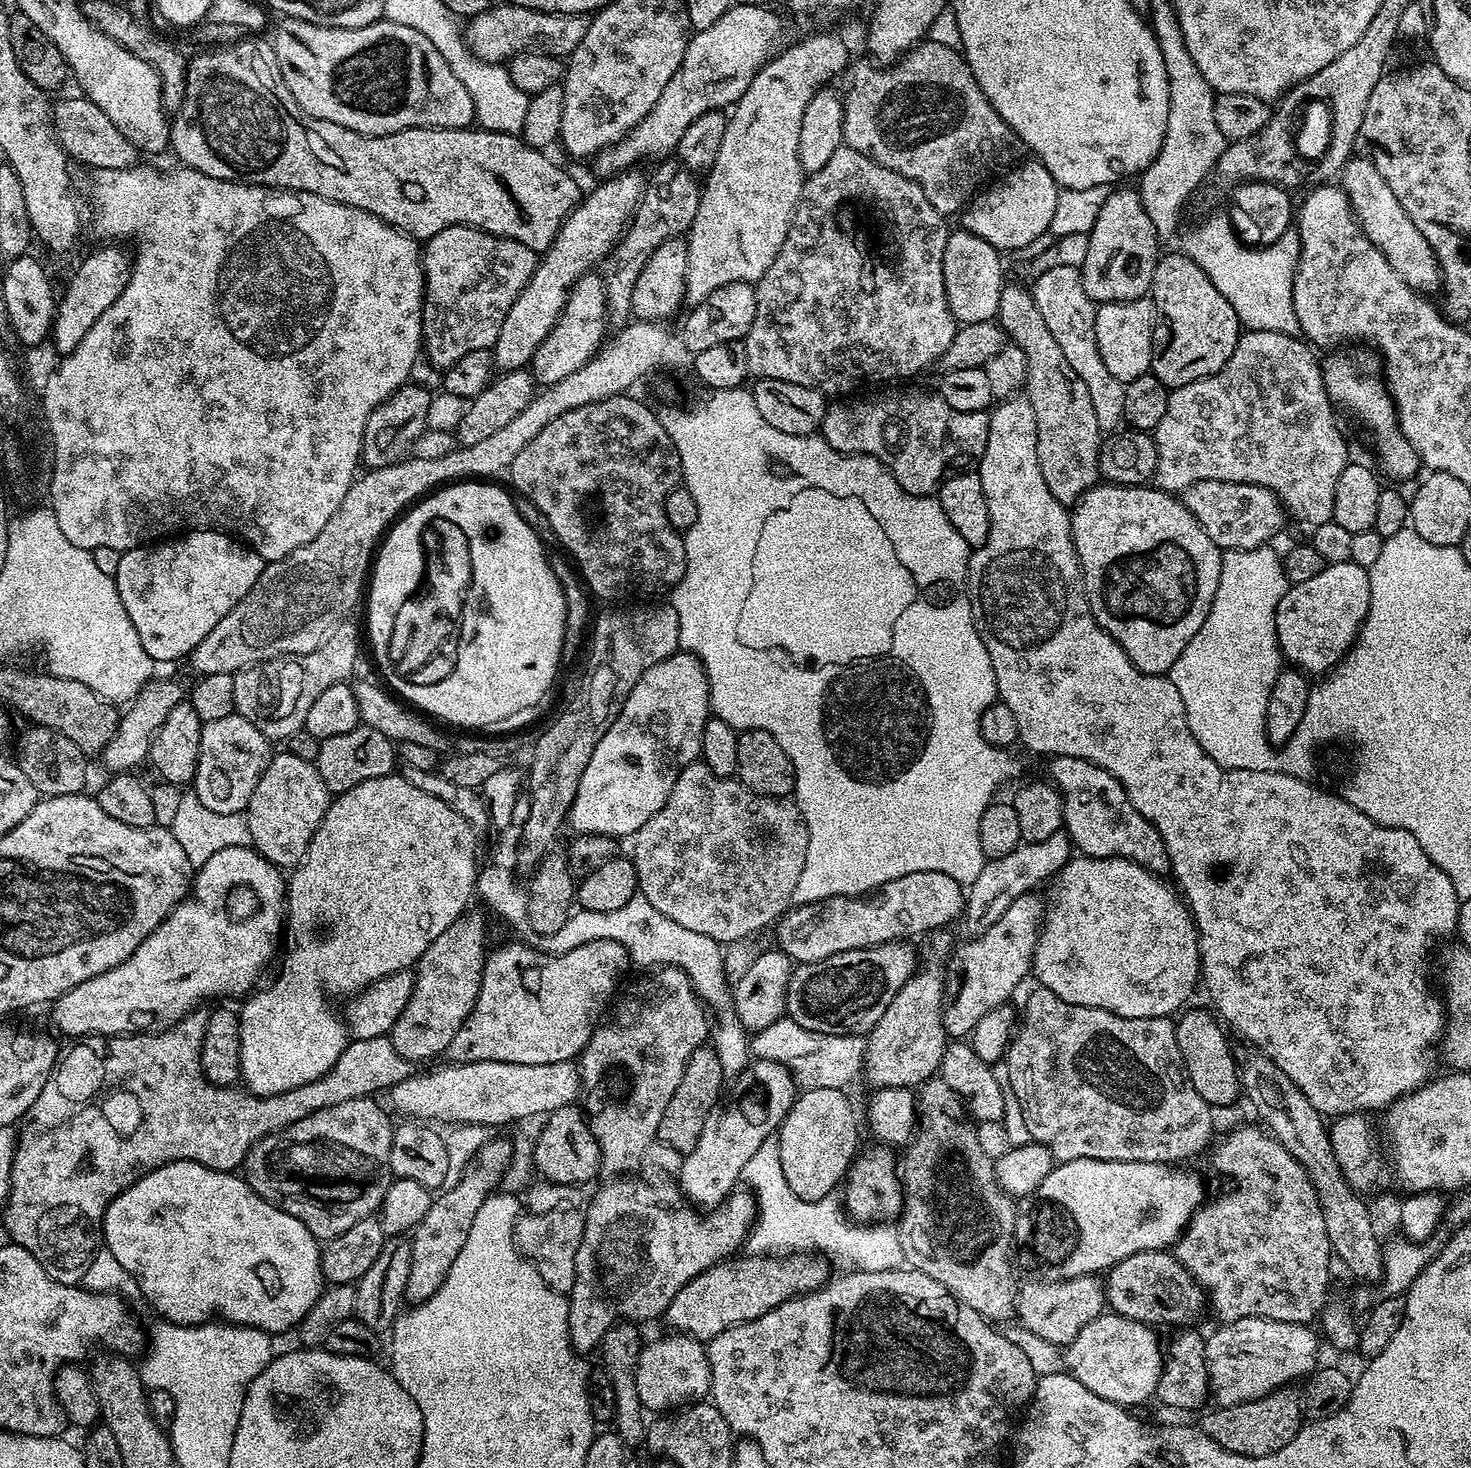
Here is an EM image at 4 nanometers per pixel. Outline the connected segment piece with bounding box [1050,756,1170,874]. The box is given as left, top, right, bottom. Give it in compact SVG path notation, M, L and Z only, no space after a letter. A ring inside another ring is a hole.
M1058 756L1051 761L1052 776L1051 783L1060 790L1060 797L1064 799L1064 828L1071 837L1073 845L1086 856L1121 856L1123 860L1132 860L1141 864L1149 872L1164 874L1169 871L1168 855L1166 846L1158 834L1156 827L1130 802L1122 782L1114 778L1106 770L1102 770L1097 764L1091 764L1088 760L1074 758L1073 756Z

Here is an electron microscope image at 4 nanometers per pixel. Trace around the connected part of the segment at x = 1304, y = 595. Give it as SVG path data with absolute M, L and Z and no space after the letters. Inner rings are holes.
M1351 560L1341 564L1325 564L1323 570L1314 574L1314 578L1301 584L1293 584L1280 602L1276 614L1277 642L1283 659L1289 665L1295 666L1305 674L1320 672L1327 674L1344 659L1347 652L1351 652L1360 628L1370 606L1370 578L1368 569L1353 564Z

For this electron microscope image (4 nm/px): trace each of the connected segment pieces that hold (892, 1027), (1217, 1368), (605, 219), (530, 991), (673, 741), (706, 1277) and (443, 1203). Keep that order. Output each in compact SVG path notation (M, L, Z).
M932 930L927 933L928 941L918 952L922 967L913 972L912 977L898 990L894 1002L886 1006L886 1014L878 1018L878 1022L872 1027L870 1035L866 1040L864 1050L864 1067L862 1069L863 1079L872 1083L873 1089L878 1088L911 1088L931 1080L940 1071L940 1063L950 1043L950 1037L944 1029L944 1005L946 1003L946 979L944 980L944 964L949 963L954 952L954 943L948 930Z
M1242 1318L1220 1326L1211 1337L1207 1337L1204 1345L1204 1357L1208 1367L1208 1386L1211 1399L1221 1408L1234 1406L1242 1402L1260 1400L1274 1390L1291 1385L1292 1380L1307 1377L1317 1367L1316 1355L1320 1352L1320 1344L1316 1341L1313 1329L1306 1324L1278 1322L1270 1318Z
M636 170L619 173L615 178L600 182L565 218L560 233L556 235L547 252L539 257L528 285L520 291L514 306L510 306L506 322L502 322L502 330L498 330L494 355L496 368L500 372L524 370L531 365L532 356L538 346L542 346L550 330L554 330L559 322L576 281L611 257L613 249L632 221L645 187L645 177L640 177Z
M613 940L586 942L586 946L555 954L541 952L539 948L532 948L525 942L516 943L502 945L493 956L491 953L485 959L482 986L474 1010L454 1034L454 1042L446 1051L457 1064L483 1060L511 1064L553 1064L576 1060L617 995L616 976L622 975L624 967L630 964L626 949Z
M678 650L670 658L645 670L642 678L638 678L638 686L630 690L626 706L622 706L610 730L606 730L594 754L590 754L590 762L582 774L582 782L578 782L578 794L574 798L572 809L568 811L567 823L570 828L572 824L574 833L613 838L635 837L637 830L646 826L646 822L650 822L650 818L654 818L654 814L658 814L658 810L666 806L666 798L670 798L670 790L674 790L678 774L686 766L697 763L702 734L708 719L708 679L698 657Z
M744 1254L741 1260L736 1259L729 1258L707 1268L705 1272L686 1282L686 1286L682 1286L678 1294L674 1294L674 1302L670 1302L663 1314L663 1319L668 1320L669 1329L673 1333L684 1333L695 1340L707 1342L742 1322L762 1318L762 1314L774 1310L782 1302L802 1296L806 1292L815 1292L830 1276L827 1266L823 1264L825 1261L816 1254L788 1254L783 1258L776 1254Z
M489 1139L477 1150L475 1159L468 1164L458 1184L441 1191L433 1199L430 1210L426 1210L426 1218L422 1218L422 1222L410 1236L412 1265L410 1266L410 1278L406 1278L405 1301L428 1300L436 1293L438 1286L442 1286L462 1246L466 1246L470 1226L474 1226L474 1218L478 1215L482 1202L501 1187L501 1180L511 1162L512 1151L513 1141L511 1139L506 1141Z

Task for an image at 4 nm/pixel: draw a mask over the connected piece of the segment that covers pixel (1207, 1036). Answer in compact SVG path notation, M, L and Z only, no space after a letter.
M1189 1007L1175 1021L1178 1050L1182 1054L1184 1071L1188 1073L1188 1081L1202 1094L1202 1098L1210 1106L1216 1104L1232 1104L1242 1092L1240 1070L1237 1057L1231 1056L1232 1048L1228 1045L1225 1027L1221 1024L1215 1011L1204 1008Z

